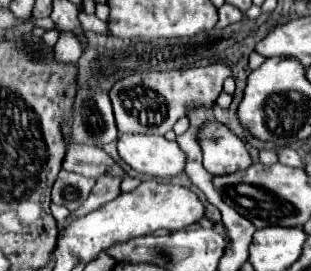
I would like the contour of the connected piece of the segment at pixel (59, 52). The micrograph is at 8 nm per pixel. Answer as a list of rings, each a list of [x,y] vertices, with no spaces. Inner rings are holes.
[[[60,36],[60,40],[54,46],[54,58],[58,58],[58,62],[78,62],[82,56],[82,46],[78,46],[80,42],[74,40],[74,36]]]

